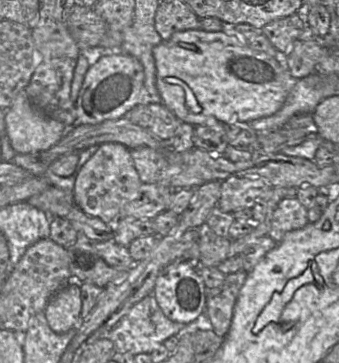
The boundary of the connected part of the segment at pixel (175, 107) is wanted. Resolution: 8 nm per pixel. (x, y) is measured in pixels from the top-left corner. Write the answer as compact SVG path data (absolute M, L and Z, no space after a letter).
M204 30L174 33L170 39L155 46L152 55L156 67L156 88L163 104L184 123L193 126L206 122L235 124L271 116L279 111L296 84L288 69L281 68L275 57L252 50L239 35Z

